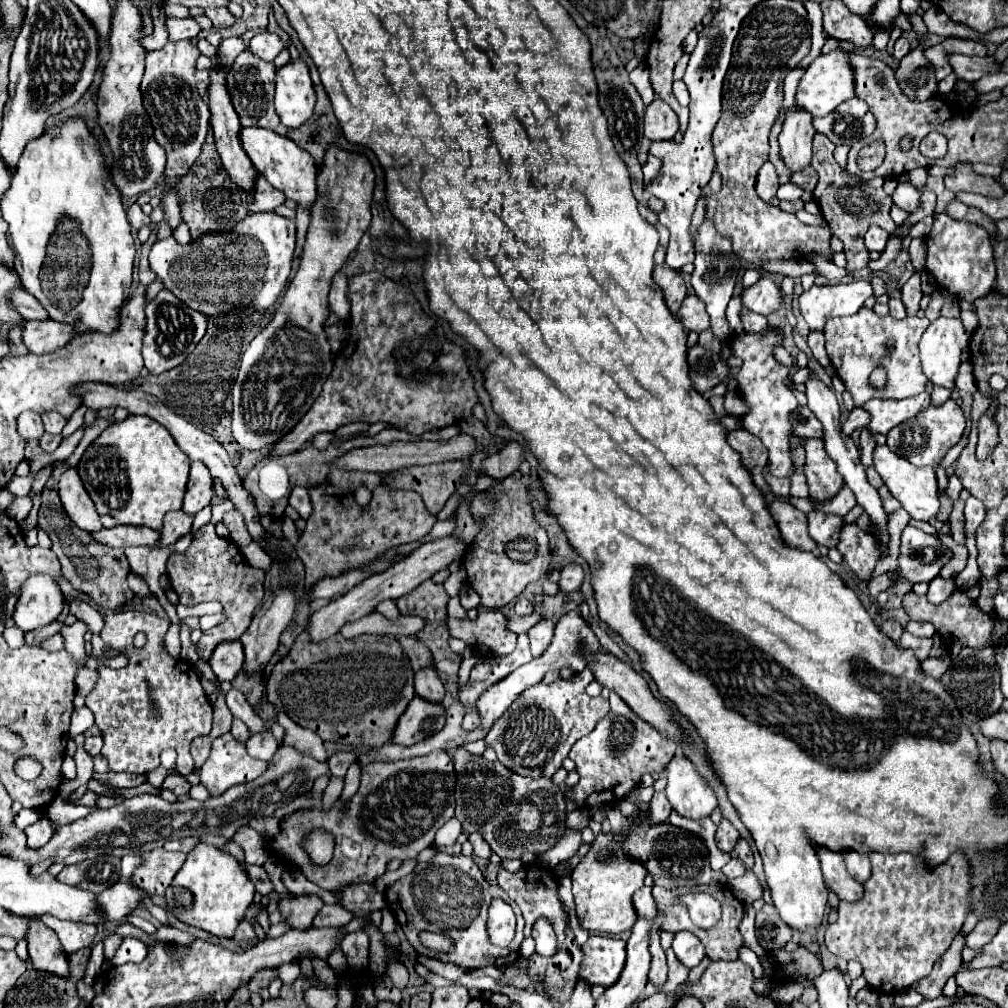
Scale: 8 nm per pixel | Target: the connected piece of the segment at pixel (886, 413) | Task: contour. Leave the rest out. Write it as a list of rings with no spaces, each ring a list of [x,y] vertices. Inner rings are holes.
[[[919,393],[907,399],[897,399],[897,401],[883,401],[883,399],[869,399],[869,403],[863,405],[863,409],[871,415],[867,429],[875,433],[889,433],[897,423],[903,423],[905,419],[911,419],[925,407],[925,403],[931,403],[929,393]]]

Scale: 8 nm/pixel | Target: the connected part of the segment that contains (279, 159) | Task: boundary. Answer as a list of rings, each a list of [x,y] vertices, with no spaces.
[[[241,127],[239,139],[241,139],[243,151],[251,159],[251,163],[259,171],[259,175],[263,175],[273,187],[283,191],[289,199],[297,201],[299,205],[305,205],[309,209],[313,207],[315,197],[317,197],[317,185],[315,185],[317,171],[315,171],[315,163],[307,151],[297,147],[289,137],[279,135],[265,127]]]

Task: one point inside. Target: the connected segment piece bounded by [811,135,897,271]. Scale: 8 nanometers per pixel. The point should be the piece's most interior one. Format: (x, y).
(849, 205)

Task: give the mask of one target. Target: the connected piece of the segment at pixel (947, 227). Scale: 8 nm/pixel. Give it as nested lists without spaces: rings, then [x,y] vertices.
[[[935,213],[935,223],[925,239],[927,263],[925,269],[935,277],[937,287],[963,301],[975,301],[991,293],[995,285],[995,259],[989,231],[969,221],[955,221],[945,213]]]

